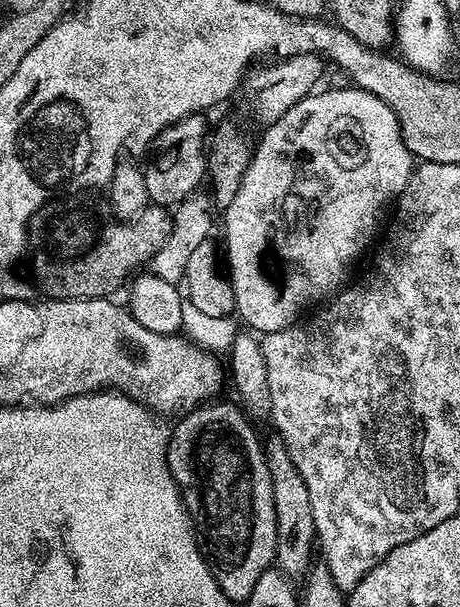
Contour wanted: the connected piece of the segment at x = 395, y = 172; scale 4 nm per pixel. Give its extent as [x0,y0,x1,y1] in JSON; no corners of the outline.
[222,88,413,335]

